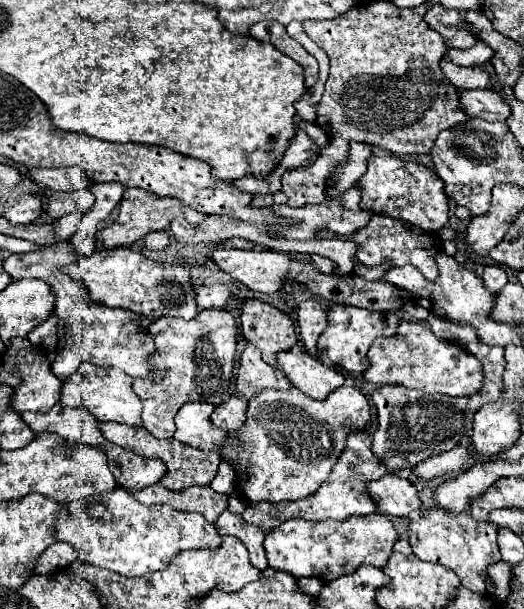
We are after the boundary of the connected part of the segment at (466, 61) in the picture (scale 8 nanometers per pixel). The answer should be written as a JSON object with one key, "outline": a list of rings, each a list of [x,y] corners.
{"outline":[[[477,40],[477,44],[473,48],[467,48],[467,50],[449,48],[451,62],[455,62],[459,66],[481,66],[481,64],[489,62],[493,56],[495,56],[493,48],[489,48],[483,40]]]}

